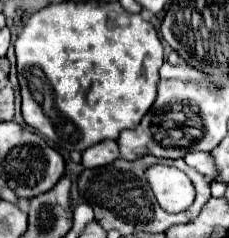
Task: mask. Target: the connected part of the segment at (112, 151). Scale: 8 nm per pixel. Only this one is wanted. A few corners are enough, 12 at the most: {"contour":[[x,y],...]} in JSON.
{"contour":[[101,141],[83,153],[83,167],[119,159],[117,141]]}

